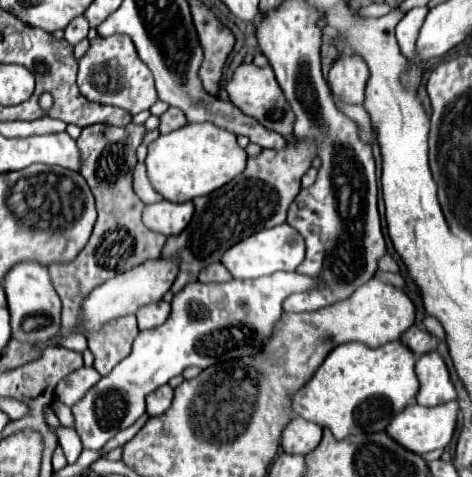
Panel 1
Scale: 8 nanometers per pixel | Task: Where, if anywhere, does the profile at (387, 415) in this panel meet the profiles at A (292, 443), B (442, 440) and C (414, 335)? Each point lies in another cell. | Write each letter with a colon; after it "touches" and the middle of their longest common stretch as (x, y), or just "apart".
A: touches (308, 420)
B: touches (397, 414)
C: touches (408, 347)

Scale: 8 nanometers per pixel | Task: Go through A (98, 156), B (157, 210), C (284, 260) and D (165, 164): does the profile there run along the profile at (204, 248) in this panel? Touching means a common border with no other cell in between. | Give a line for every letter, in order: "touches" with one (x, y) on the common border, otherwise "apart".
A: touches (163, 246)
B: touches (187, 223)
C: touches (250, 236)
D: touches (225, 183)

